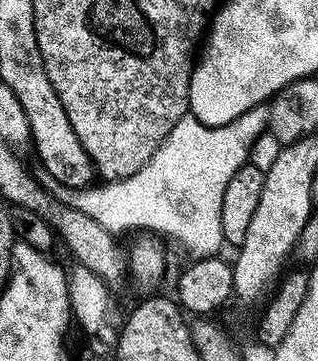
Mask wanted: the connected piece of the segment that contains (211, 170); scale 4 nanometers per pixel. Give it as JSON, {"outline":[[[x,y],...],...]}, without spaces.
{"outline":[[[266,103],[220,126],[200,124],[195,117],[187,115],[135,175],[84,188],[70,188],[46,170],[41,170],[36,179],[55,201],[91,216],[116,237],[132,229],[142,229],[138,231],[160,233],[174,239],[190,251],[193,258],[215,256],[225,244],[220,214],[228,180],[240,166],[247,164],[251,147],[269,128],[269,123],[270,106]]]}

